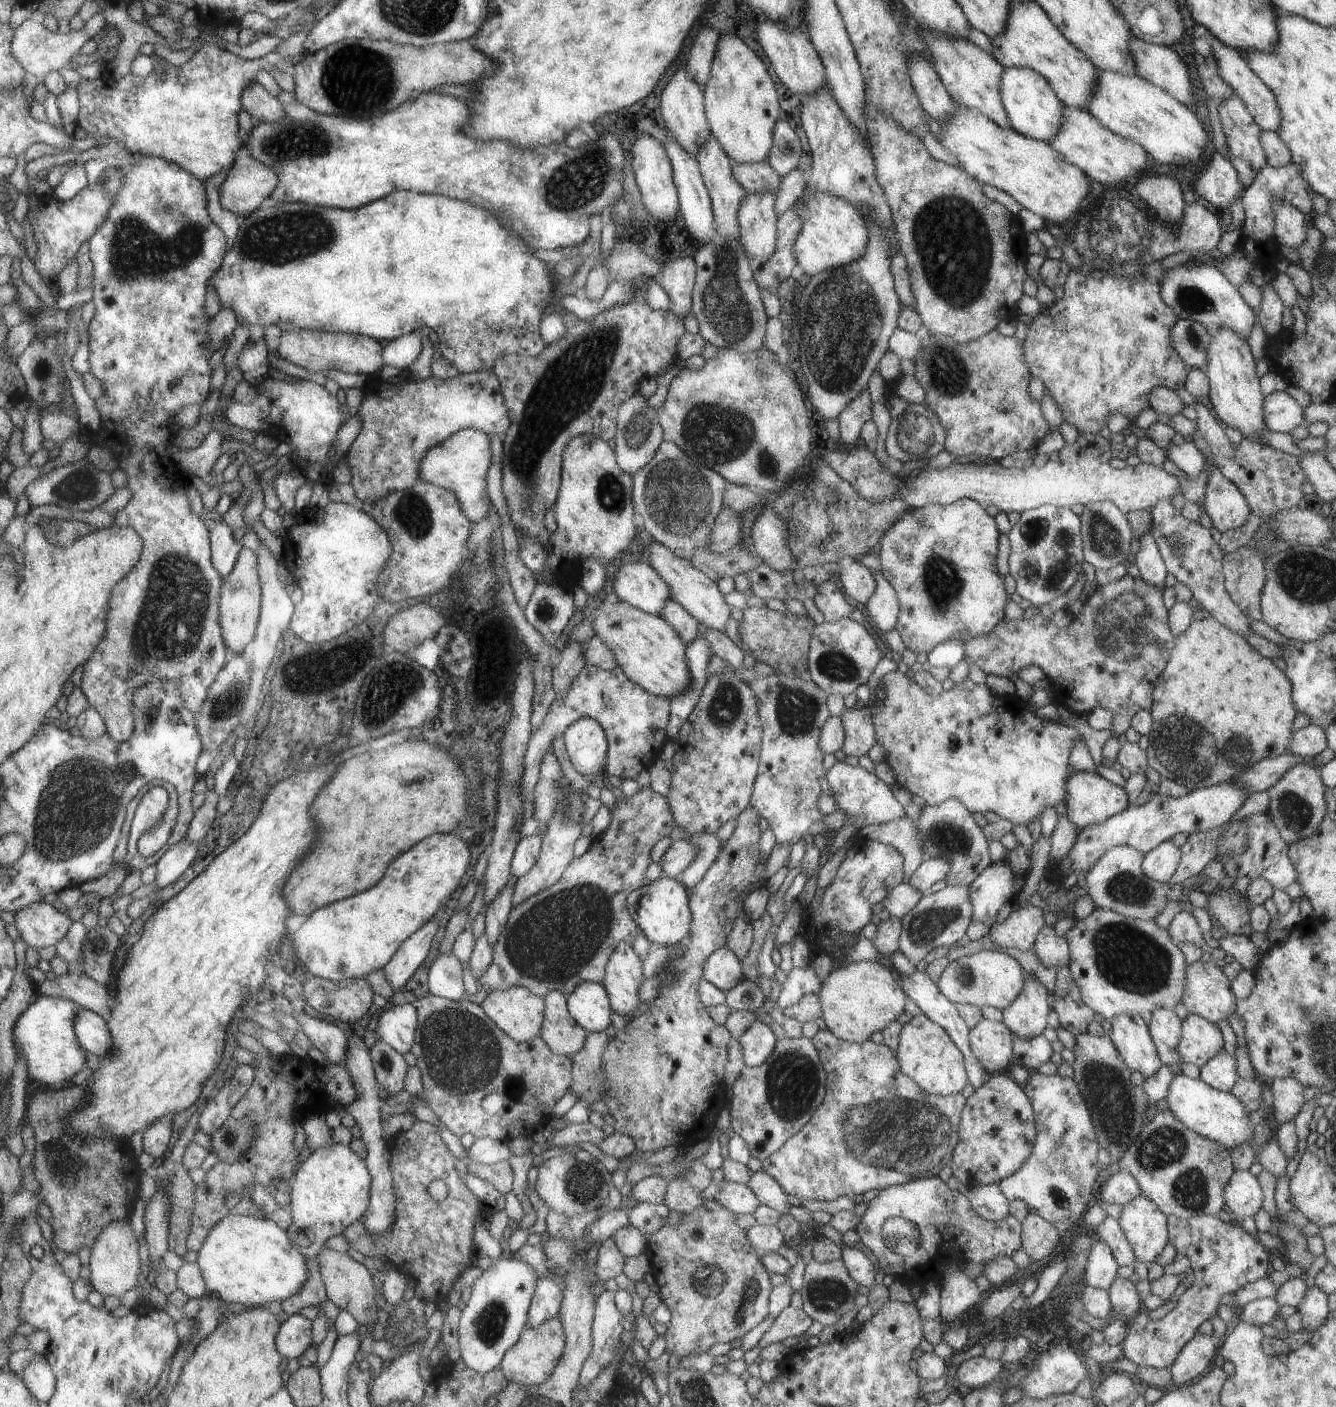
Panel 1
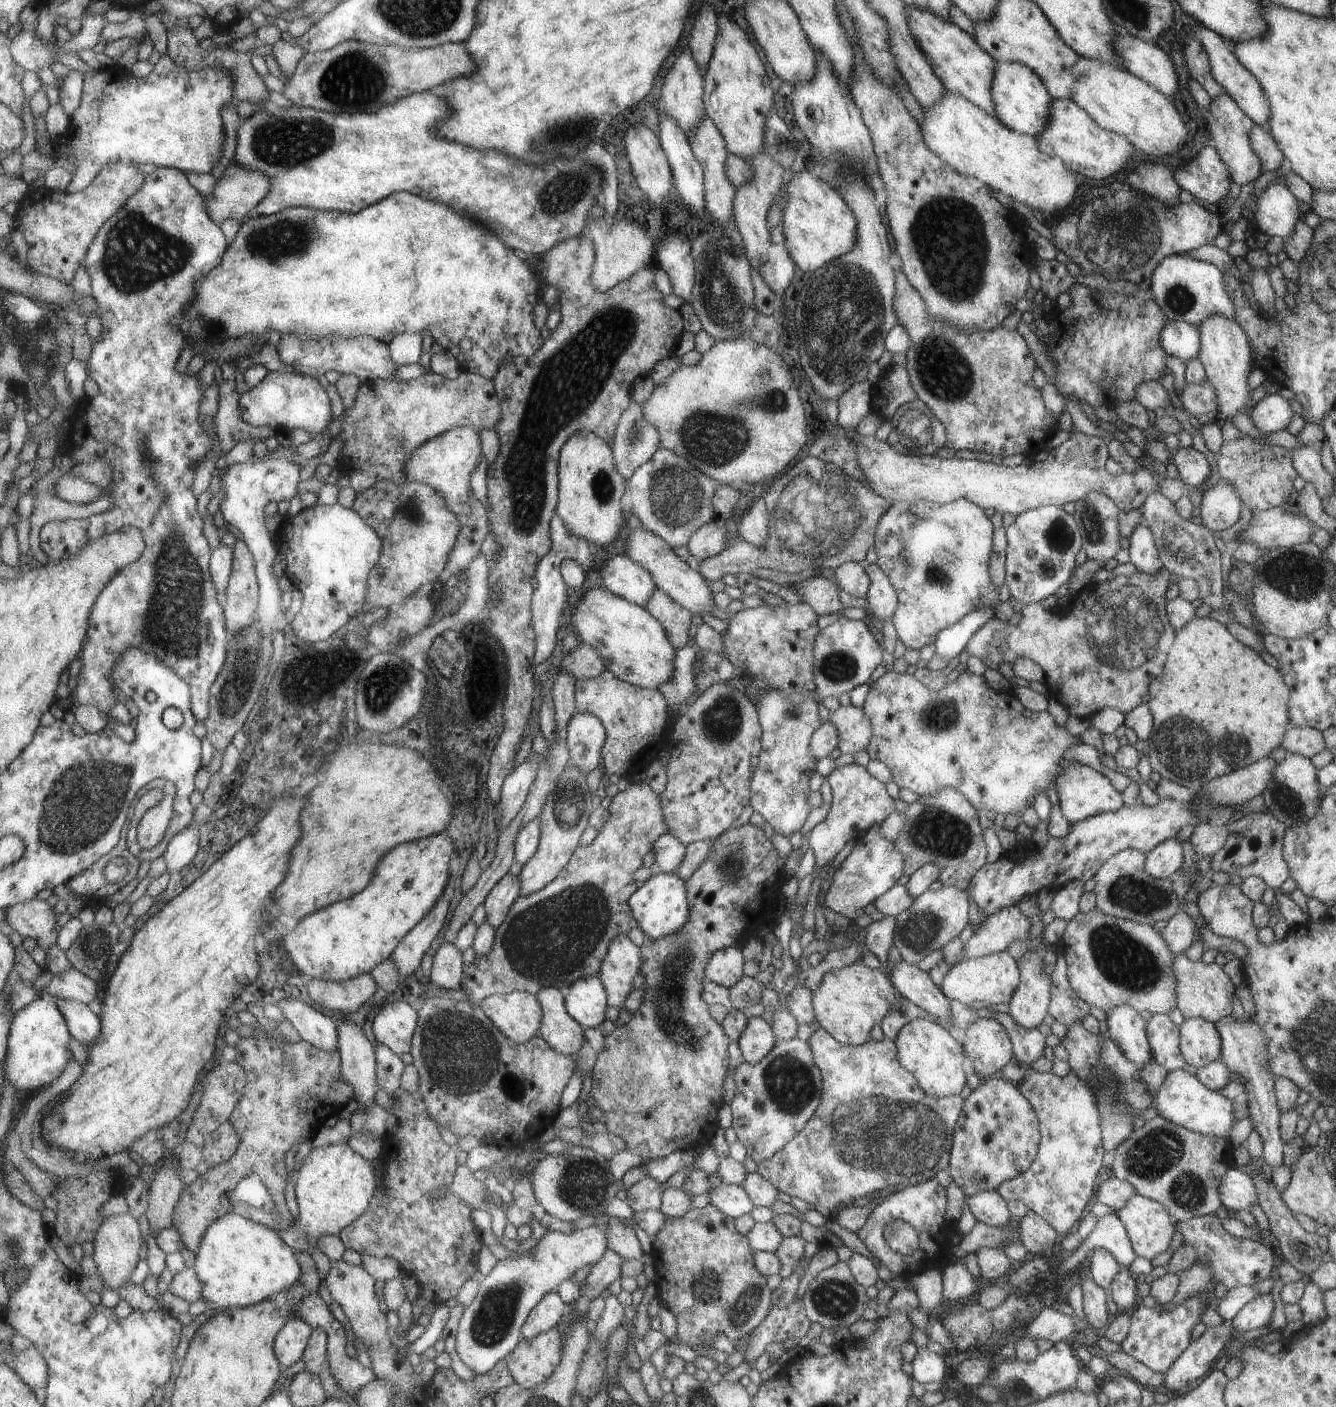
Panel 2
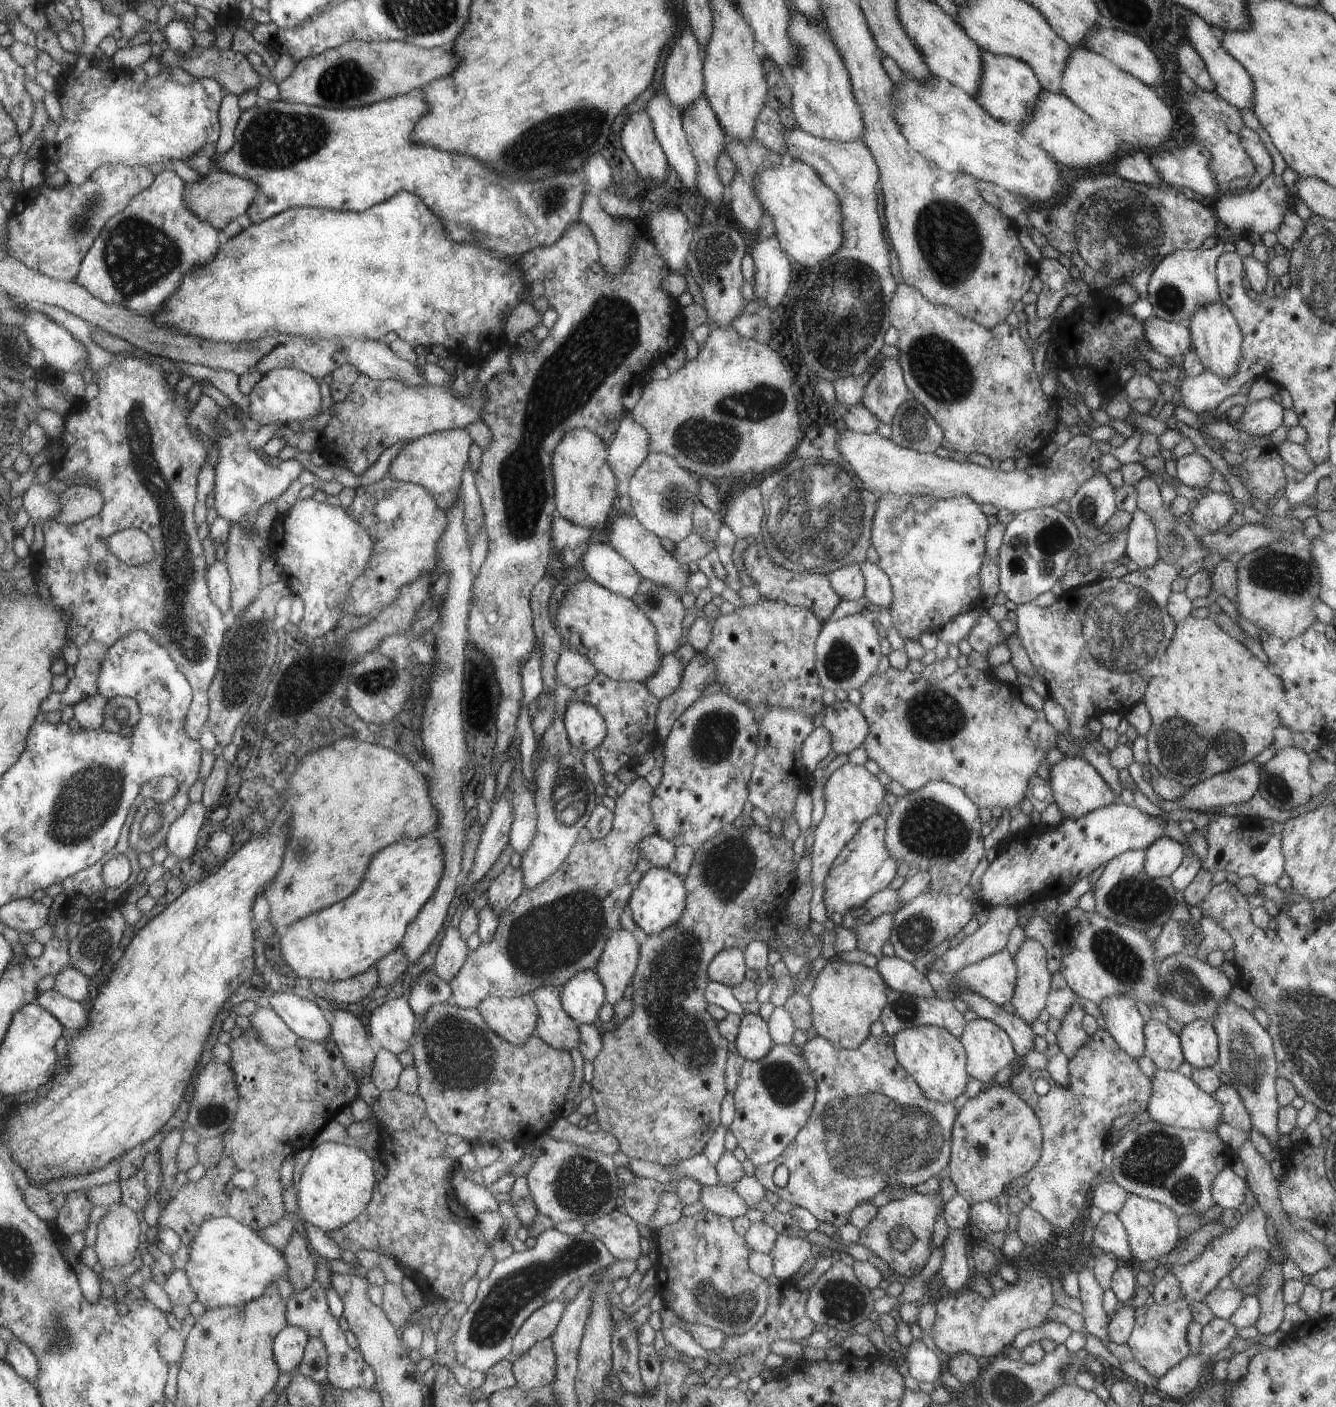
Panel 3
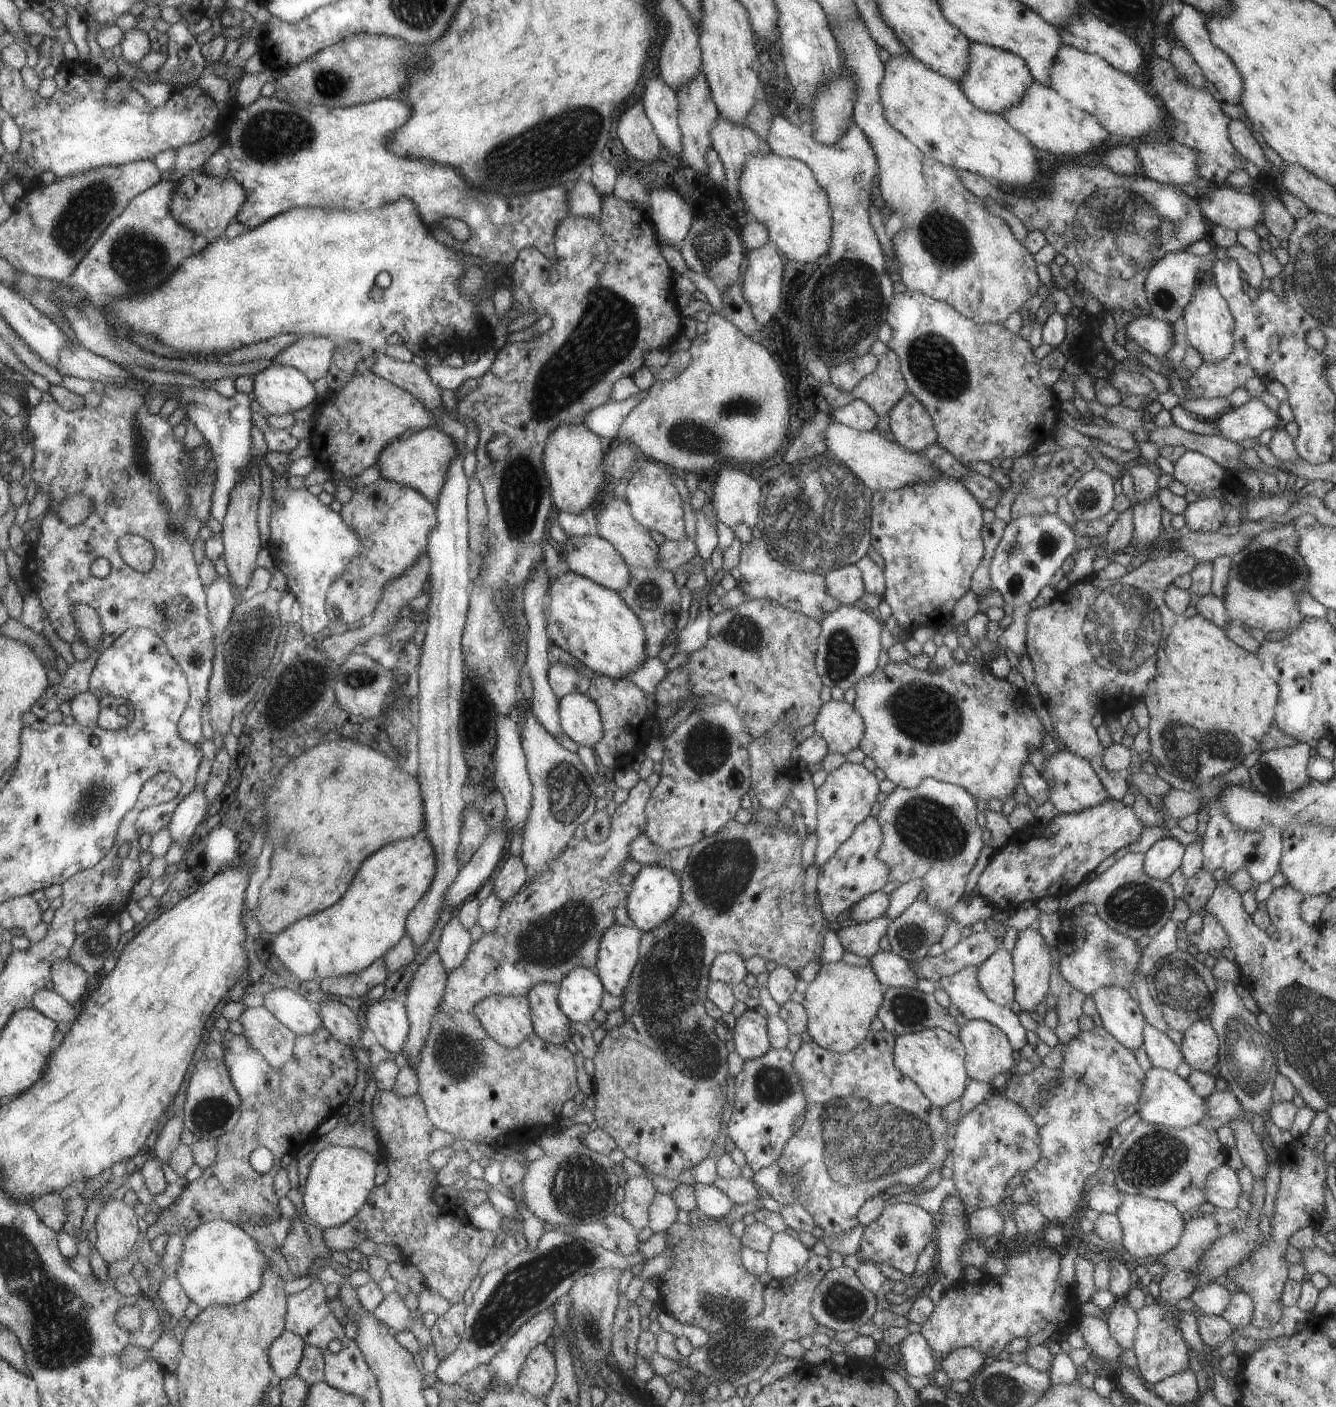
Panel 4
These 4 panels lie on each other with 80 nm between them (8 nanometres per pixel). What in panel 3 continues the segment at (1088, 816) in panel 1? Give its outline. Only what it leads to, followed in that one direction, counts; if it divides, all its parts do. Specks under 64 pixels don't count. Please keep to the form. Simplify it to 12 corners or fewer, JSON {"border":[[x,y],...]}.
{"border":[[1057,755],[1048,785],[1061,818],[1118,802],[1082,756]]}

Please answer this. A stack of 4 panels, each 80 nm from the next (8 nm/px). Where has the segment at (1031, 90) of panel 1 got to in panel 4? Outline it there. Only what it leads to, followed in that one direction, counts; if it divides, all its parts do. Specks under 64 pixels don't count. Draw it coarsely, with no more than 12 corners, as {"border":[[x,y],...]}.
{"border":[[969,42],[958,84],[982,111],[1016,106],[1035,80],[1013,53]]}

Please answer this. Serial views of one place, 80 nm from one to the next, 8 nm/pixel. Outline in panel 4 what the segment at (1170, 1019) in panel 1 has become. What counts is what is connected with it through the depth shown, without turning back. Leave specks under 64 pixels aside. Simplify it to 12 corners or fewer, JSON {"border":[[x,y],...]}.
{"border":[[1144,1023],[1142,1049],[1151,1067],[1175,1073],[1179,1048]]}

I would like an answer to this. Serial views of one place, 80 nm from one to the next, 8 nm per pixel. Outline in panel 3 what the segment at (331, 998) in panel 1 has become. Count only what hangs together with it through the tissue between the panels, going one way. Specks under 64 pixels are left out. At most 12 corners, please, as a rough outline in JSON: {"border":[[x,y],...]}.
{"border":[[377,965],[342,980],[312,981],[312,992],[341,1007],[380,985]]}

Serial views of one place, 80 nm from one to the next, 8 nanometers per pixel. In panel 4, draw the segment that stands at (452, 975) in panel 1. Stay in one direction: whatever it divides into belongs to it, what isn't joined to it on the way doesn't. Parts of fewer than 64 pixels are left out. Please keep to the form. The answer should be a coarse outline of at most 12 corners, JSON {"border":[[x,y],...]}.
{"border":[[458,915],[443,929],[437,950],[448,974],[473,943]]}

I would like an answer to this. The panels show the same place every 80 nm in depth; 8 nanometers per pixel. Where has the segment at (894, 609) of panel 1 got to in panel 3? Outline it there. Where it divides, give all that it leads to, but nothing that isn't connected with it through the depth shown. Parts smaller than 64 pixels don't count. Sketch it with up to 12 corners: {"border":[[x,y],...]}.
{"border":[[863,561],[864,596],[874,606],[889,608],[888,576]]}

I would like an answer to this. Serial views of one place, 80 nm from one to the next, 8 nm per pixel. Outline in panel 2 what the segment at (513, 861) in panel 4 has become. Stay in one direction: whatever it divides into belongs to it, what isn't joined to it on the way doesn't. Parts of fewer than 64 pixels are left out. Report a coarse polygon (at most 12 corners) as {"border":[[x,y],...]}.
{"border":[[507,874],[489,892],[488,921],[501,927],[521,890],[520,876]]}

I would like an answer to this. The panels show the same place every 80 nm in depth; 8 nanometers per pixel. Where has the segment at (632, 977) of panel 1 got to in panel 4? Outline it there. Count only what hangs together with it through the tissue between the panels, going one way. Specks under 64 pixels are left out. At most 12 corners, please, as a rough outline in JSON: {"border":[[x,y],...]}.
{"border":[[615,923],[595,970],[610,994],[626,994],[644,933]]}

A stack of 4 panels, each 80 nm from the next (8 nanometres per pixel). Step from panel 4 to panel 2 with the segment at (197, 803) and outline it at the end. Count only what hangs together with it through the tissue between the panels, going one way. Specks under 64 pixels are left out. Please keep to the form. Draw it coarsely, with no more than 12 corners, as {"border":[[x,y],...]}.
{"border":[[195,822],[171,840],[164,854],[167,876],[197,857],[200,828]]}

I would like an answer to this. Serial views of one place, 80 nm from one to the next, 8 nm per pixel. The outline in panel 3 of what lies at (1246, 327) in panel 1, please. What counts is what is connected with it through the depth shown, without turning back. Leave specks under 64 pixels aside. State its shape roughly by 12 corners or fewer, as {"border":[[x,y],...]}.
{"border":[[1210,249],[1171,251],[1148,280],[1152,316],[1186,323],[1220,300]]}

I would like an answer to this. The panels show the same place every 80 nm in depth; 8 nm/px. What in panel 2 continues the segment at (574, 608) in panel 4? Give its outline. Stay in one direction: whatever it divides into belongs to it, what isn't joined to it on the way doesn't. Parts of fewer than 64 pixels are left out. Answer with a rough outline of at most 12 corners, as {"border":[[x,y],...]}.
{"border":[[604,586],[573,599],[579,644],[624,682],[658,690],[675,646]]}

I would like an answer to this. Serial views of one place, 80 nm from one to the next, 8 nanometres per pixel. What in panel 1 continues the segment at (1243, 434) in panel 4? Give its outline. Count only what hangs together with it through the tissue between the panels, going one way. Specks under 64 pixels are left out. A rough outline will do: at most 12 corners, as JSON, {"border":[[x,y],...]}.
{"border":[[1283,391],[1264,397],[1265,426],[1289,433],[1305,425],[1302,407]]}

